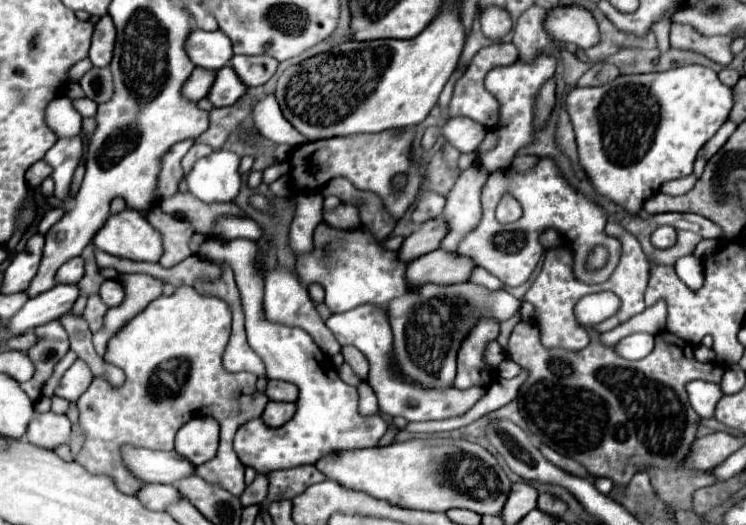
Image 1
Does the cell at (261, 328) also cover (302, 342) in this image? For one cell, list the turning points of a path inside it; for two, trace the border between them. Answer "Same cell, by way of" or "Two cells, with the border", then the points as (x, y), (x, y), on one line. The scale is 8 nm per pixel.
Same cell, by way of (282, 345), (303, 339)

